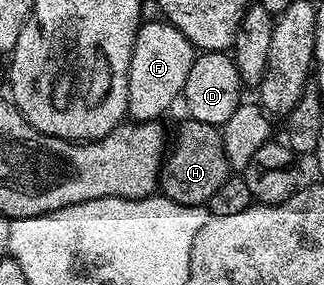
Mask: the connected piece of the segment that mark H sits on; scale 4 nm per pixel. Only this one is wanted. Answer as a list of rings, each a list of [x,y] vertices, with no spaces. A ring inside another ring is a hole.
[[[184,117],[179,131],[173,134],[173,141],[165,155],[161,167],[162,197],[173,200],[182,206],[203,206],[225,184],[232,173],[231,165],[225,160],[223,135],[220,127],[213,124],[201,124],[201,120]]]

